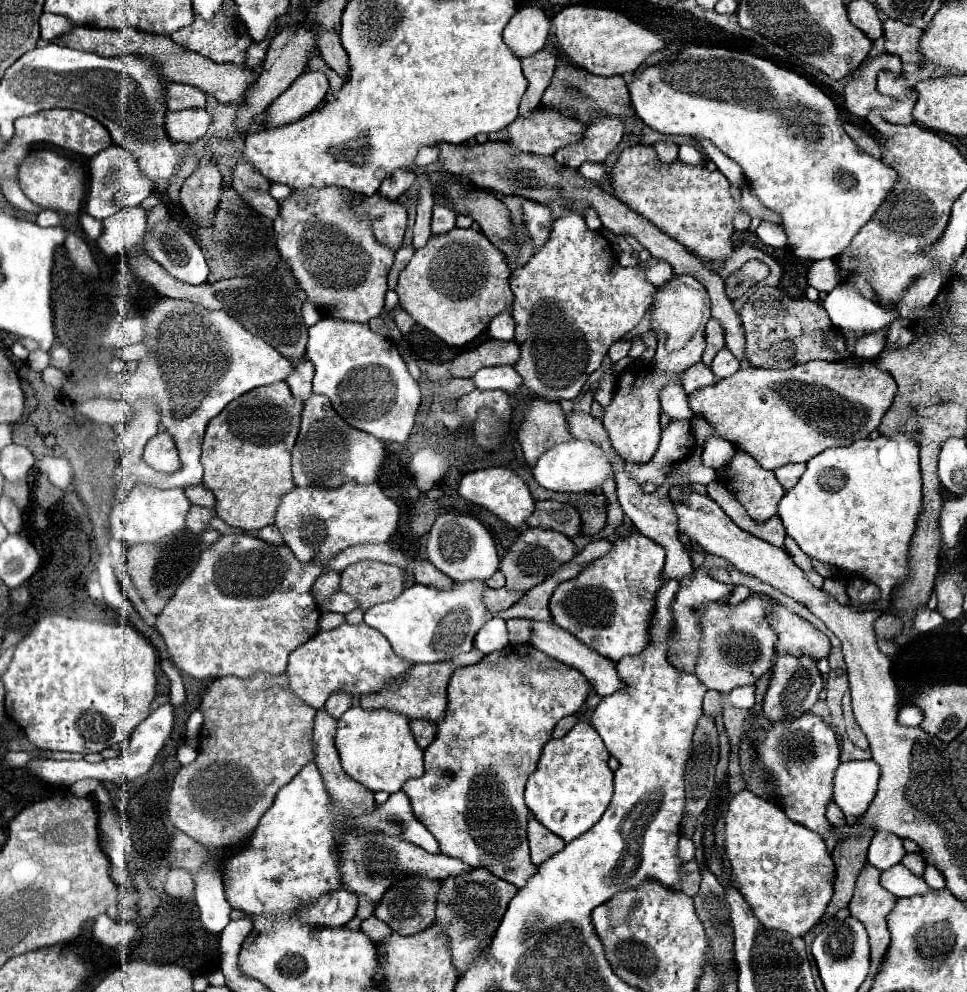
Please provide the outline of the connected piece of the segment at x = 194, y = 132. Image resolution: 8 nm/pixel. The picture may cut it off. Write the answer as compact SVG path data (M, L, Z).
M190 108L190 110L172 112L166 116L166 134L170 136L170 140L192 144L204 138L210 122L212 122L212 114L206 108Z

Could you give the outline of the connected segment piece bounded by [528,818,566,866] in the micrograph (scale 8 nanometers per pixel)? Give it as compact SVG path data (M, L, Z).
M530 818L528 820L528 844L530 844L530 854L532 854L532 862L536 866L540 866L542 862L546 862L550 856L554 856L556 852L560 852L566 842L560 840L558 836L554 836L552 832L548 832L538 820Z

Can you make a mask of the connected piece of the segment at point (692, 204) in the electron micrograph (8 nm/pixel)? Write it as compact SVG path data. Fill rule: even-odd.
M644 144L624 148L618 154L614 168L610 170L610 182L614 196L622 204L644 216L656 228L662 228L664 234L672 236L704 262L726 260L732 254L732 220L736 212L746 212L748 216L760 220L764 218L770 222L780 222L780 216L766 210L748 184L742 186L740 200L734 200L730 196L728 178L718 170L710 172L706 166L692 166L682 160L664 164L658 160L656 150Z

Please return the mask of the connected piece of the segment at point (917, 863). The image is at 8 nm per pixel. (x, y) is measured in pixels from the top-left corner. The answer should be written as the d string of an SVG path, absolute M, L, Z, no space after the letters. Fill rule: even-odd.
M906 854L906 856L902 858L902 864L904 864L910 872L914 872L916 876L922 876L922 874L924 874L924 868L926 868L926 864L924 864L924 860L922 860L920 854Z

